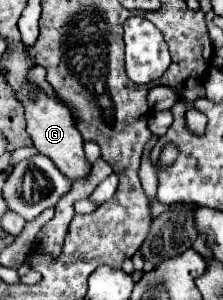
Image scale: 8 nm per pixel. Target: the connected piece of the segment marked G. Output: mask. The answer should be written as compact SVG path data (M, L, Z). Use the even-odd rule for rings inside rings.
M37 89L37 101L27 101L25 93L17 95L19 101L23 101L25 105L25 117L27 117L27 133L33 139L35 149L49 157L57 169L71 181L79 181L79 179L87 179L91 173L91 163L85 157L83 151L83 137L71 117L71 111L65 105L59 105L55 99L47 97L41 89Z

